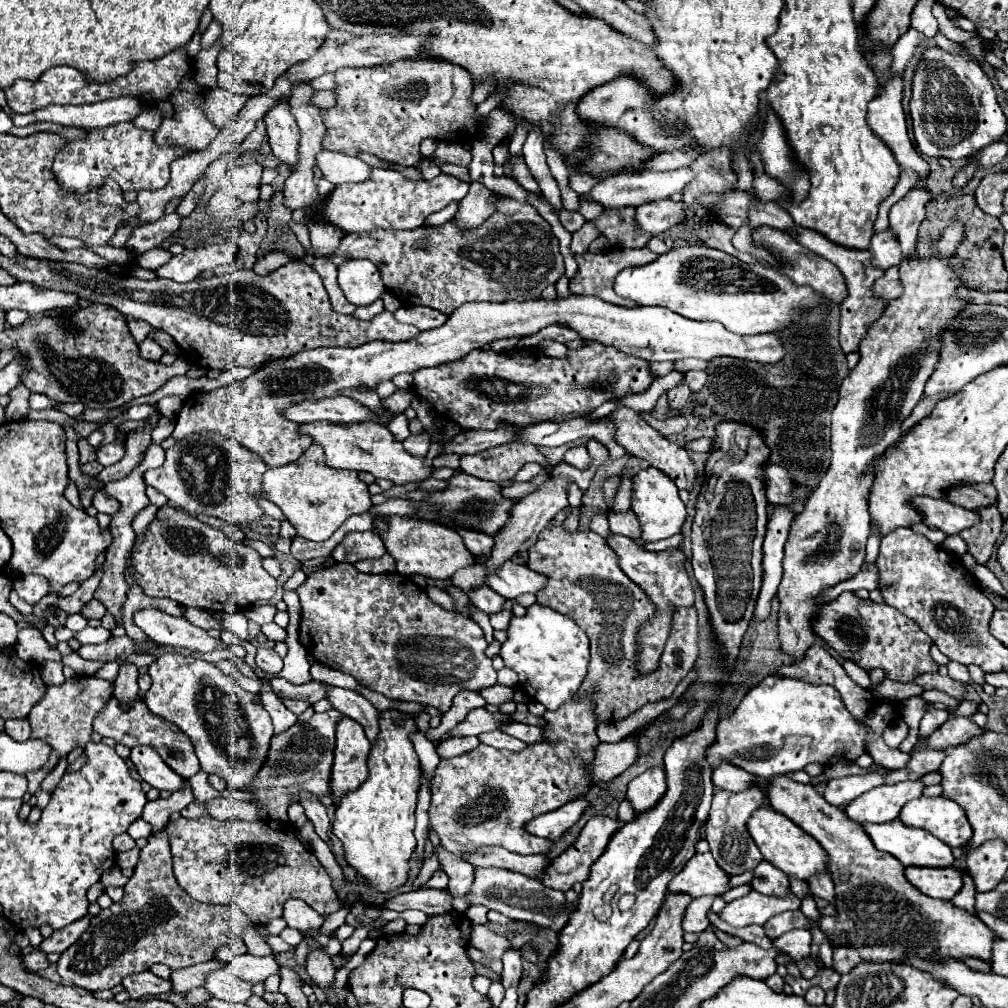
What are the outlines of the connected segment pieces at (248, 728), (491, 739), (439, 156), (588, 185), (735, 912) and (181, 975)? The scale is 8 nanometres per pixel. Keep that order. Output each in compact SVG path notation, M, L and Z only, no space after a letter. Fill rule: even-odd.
M148 640L152 646L148 650L150 656L156 656L156 660L148 666L148 674L152 678L150 690L144 694L144 702L150 712L156 716L176 724L194 744L196 756L200 760L200 766L208 774L220 774L228 780L230 790L240 790L250 784L250 778L262 768L268 752L268 742L274 734L272 718L264 704L260 702L258 694L252 694L238 686L238 682L224 674L222 668L214 662L206 662L196 656L184 656L180 652L162 652L162 644L156 644L154 640Z
M488 732L488 734L480 734L478 738L480 738L480 742L488 744L488 746L506 748L506 750L514 750L514 752L520 752L520 750L526 748L524 742L516 740L514 736L508 736L506 732Z
M440 142L432 160L436 162L436 166L440 166L444 162L452 162L452 164L458 164L458 166L468 166L470 160L472 160L472 152L462 144Z
M572 172L570 174L570 188L574 190L574 192L584 192L584 194L588 194L596 184L598 184L598 180L602 180L602 178L606 178L606 176L592 176L592 174L582 174L582 172Z
M752 890L750 894L734 902L728 902L718 916L734 928L744 928L750 924L764 926L772 916L788 912L788 910L800 910L798 896L788 894L786 898L774 898L774 896L764 896Z
M210 960L210 962L204 962L204 964L198 964L198 966L190 966L190 968L182 968L182 970L176 970L170 980L174 984L174 992L188 992L192 988L198 988L198 986L204 986L204 976L208 976L208 972L214 972L214 970L220 970L224 966L222 960Z

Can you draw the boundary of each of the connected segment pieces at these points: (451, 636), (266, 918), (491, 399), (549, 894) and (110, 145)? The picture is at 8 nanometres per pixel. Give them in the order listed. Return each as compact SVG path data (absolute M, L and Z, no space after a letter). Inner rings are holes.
M334 564L332 568L310 572L296 594L302 604L300 644L306 652L316 662L354 676L362 686L368 686L386 698L424 702L440 712L448 712L460 690L480 692L496 684L496 670L486 656L488 642L482 628L474 620L434 604L408 576L400 576L398 572L364 574L352 564Z
M210 816L198 820L180 818L176 822L168 822L168 838L172 848L172 860L174 860L174 876L180 888L200 902L208 902L208 904L232 902L250 918L252 924L268 924L272 918L282 916L282 906L290 898L304 900L322 916L328 916L343 907L351 908L360 900L360 894L357 892L358 883L354 881L349 882L353 890L345 904L336 896L324 866L310 850L302 846L296 828L290 822L268 820L266 824L266 822L244 822L244 820L216 820Z
M586 342L580 350L568 350L564 358L548 358L540 348L524 350L472 350L462 360L440 364L436 368L422 368L414 374L414 392L424 398L434 412L456 422L464 430L496 430L500 420L508 420L516 426L536 424L544 420L560 422L572 416L586 416L612 396L640 394L652 384L648 362L636 356L628 356L612 346L598 342Z
M476 868L474 876L476 878L472 884L470 896L452 900L452 906L456 912L466 912L468 906L482 904L482 906L488 906L490 910L496 910L512 920L532 922L532 924L538 924L540 928L560 932L568 924L570 914L576 910L576 904L578 904L576 900L574 902L566 900L564 892L548 888L540 880L528 878L528 876L518 874L518 872L504 872L500 868Z
M122 122L108 128L88 130L88 138L82 142L66 140L66 148L56 156L52 170L56 174L56 180L64 188L80 194L98 188L108 176L114 178L124 192L152 190L152 188L164 188L168 184L170 162L180 156L184 156L184 150L180 148L156 146L154 132L140 130L132 122Z

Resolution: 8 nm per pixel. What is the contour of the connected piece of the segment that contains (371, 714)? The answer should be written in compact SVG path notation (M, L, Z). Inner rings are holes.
M328 686L328 690L330 692L326 700L332 704L332 708L340 710L346 716L352 716L352 720L362 724L368 740L374 742L378 734L378 710L362 694L338 686Z

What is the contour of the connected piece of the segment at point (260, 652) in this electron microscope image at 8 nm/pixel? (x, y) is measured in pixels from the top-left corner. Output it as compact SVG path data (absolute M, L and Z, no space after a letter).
M258 648L256 650L256 666L268 674L278 674L282 670L282 658L272 648Z

